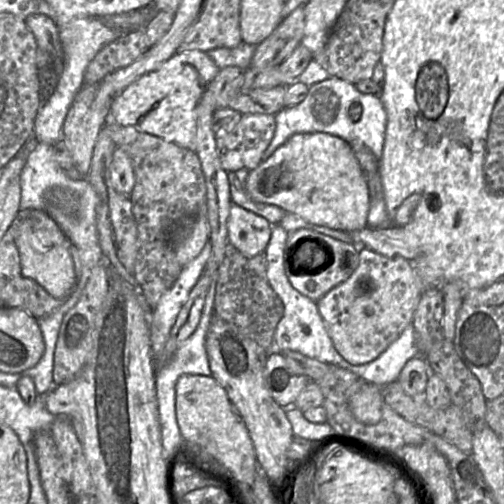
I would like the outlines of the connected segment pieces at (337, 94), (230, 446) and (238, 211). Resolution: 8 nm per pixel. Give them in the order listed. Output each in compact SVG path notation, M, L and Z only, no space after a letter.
M330 77L309 86L308 93L301 103L290 108L284 107L274 116L276 122L275 134L270 145L263 153L262 161L268 159L278 147L294 134L326 133L340 137L348 143L359 139L373 153L379 172L379 161L383 153L387 115L378 95L361 93L356 89L354 84L337 77Z
M180 376L176 383L176 417L183 439L216 461L237 482L253 485L257 475L257 457L252 439L226 390L212 376Z
M231 202L227 221L228 243L246 257L253 257L264 252L272 234L272 224L265 218L250 212Z

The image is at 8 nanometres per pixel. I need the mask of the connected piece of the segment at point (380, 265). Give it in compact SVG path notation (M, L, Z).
M360 247L359 265L352 275L332 288L316 304L337 352L351 365L363 365L378 358L407 326L412 325L423 289L413 263L403 257L387 257L367 247Z

